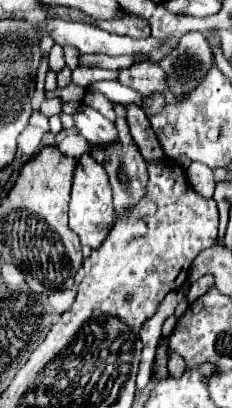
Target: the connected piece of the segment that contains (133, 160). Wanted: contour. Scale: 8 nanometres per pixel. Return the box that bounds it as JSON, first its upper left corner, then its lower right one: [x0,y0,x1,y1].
[91,119,147,215]

